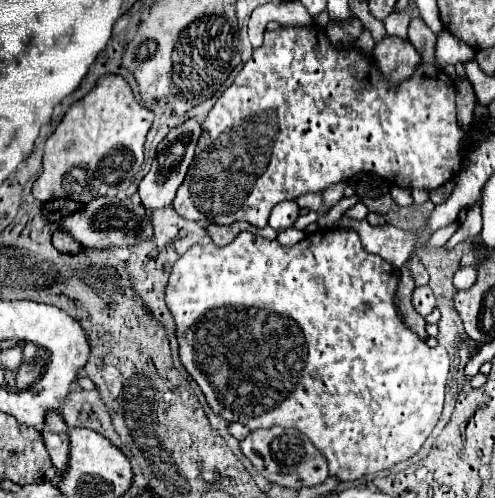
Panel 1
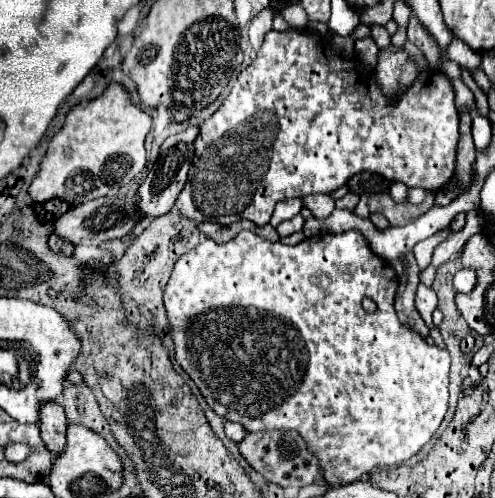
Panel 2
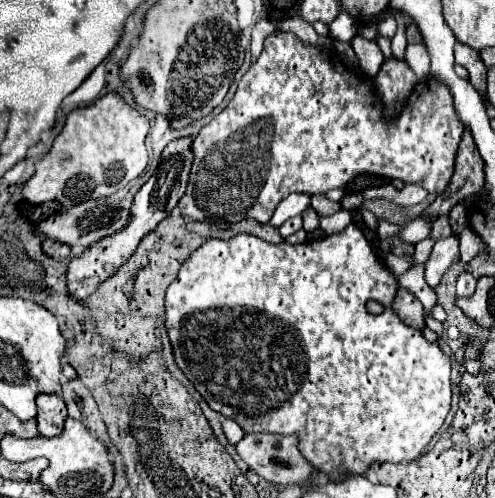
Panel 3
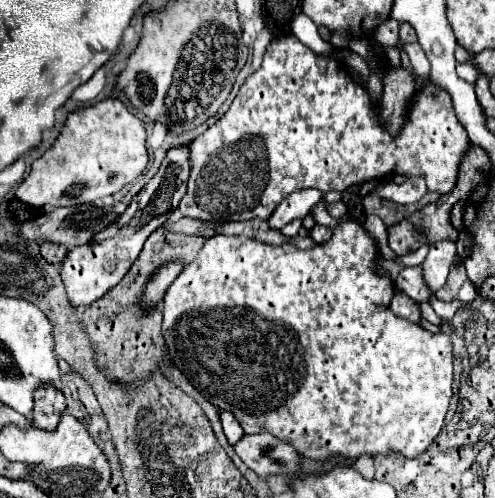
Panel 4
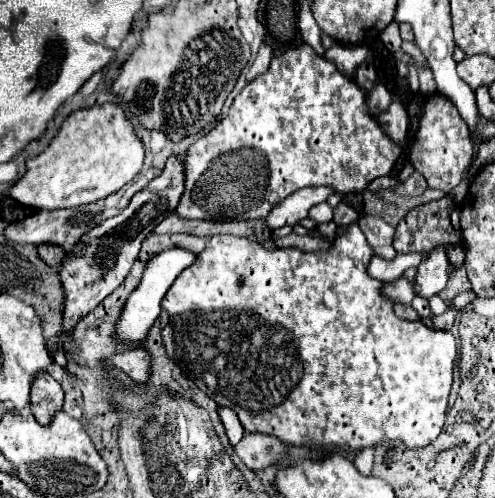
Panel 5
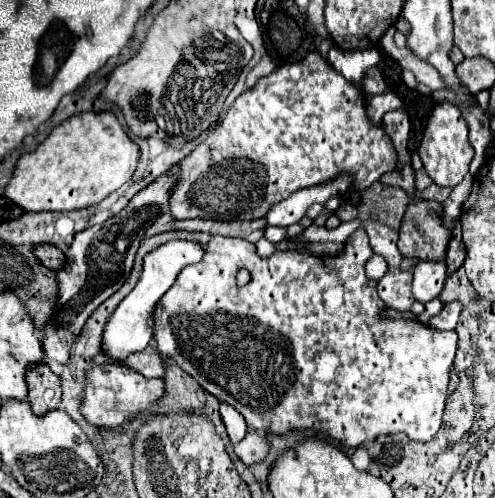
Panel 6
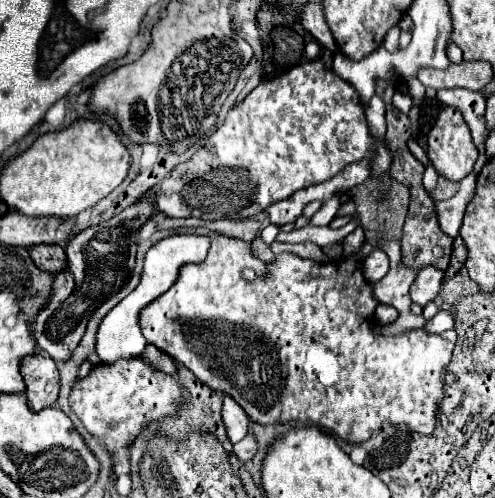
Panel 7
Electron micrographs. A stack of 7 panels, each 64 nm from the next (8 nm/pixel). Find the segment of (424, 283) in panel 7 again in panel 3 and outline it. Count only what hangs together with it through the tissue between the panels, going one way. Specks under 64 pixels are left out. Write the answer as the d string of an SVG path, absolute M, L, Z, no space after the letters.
M456 234L448 236L444 240L438 240L434 244L432 256L430 256L428 264L426 264L426 274L424 274L428 286L434 288L440 282L442 274L446 272L446 268L454 262L454 258L458 254L458 248L460 248L460 240L458 240Z

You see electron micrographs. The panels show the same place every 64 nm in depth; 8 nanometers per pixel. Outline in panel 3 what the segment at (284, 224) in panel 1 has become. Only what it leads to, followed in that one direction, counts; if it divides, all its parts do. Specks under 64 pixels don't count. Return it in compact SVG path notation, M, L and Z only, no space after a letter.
M292 194L292 196L284 198L284 200L276 206L270 224L272 224L274 228L278 228L278 226L280 226L282 222L286 222L288 218L302 214L308 206L310 206L310 196L304 196L304 194Z

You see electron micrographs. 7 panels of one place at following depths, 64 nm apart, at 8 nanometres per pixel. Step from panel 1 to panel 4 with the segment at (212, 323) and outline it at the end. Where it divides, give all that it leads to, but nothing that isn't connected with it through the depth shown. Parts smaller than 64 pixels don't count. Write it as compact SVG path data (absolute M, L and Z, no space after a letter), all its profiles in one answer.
M348 220L334 230L328 242L316 244L314 248L300 250L294 244L270 246L248 236L212 236L204 242L200 254L184 266L180 276L170 284L164 294L164 338L168 342L168 352L176 368L198 388L198 392L214 404L218 410L232 412L246 434L270 432L278 438L288 440L304 458L328 460L342 456L346 460L358 460L360 456L390 456L400 454L404 458L416 458L422 454L432 440L438 436L448 404L452 398L452 344L448 334L428 334L420 324L412 324L398 318L390 308L390 300L396 294L390 276L376 270L376 246L366 230Z

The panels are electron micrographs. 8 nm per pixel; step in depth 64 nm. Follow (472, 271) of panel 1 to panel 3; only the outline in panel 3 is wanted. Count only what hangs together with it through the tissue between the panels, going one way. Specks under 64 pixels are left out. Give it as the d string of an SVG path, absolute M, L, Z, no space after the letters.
M462 272L458 276L458 280L456 280L458 296L472 296L474 288L476 288L476 278L472 274L468 274L468 272Z

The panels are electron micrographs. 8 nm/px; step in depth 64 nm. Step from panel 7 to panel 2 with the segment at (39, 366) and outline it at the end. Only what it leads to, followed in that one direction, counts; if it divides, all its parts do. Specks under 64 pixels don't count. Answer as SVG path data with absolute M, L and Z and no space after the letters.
M52 402L42 404L42 408L40 408L40 436L52 454L64 452L66 428L68 428L68 420L64 416L64 410Z

